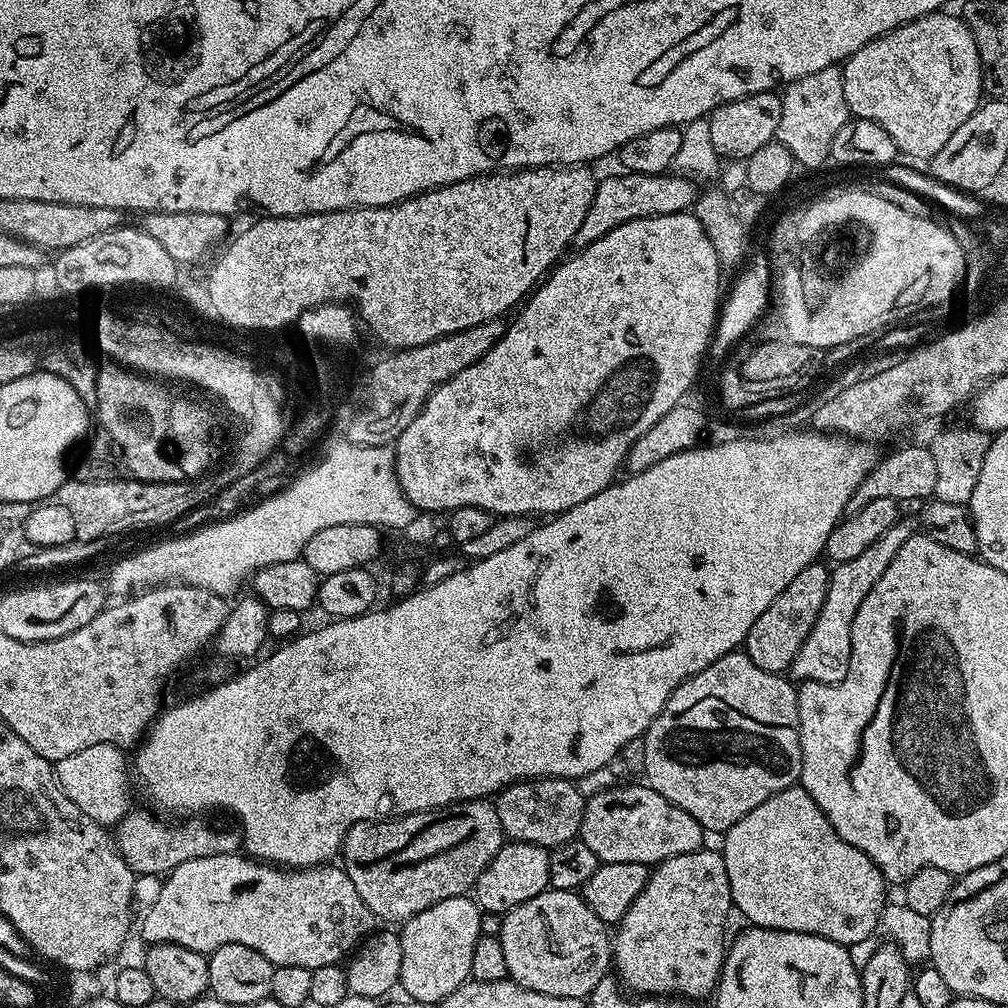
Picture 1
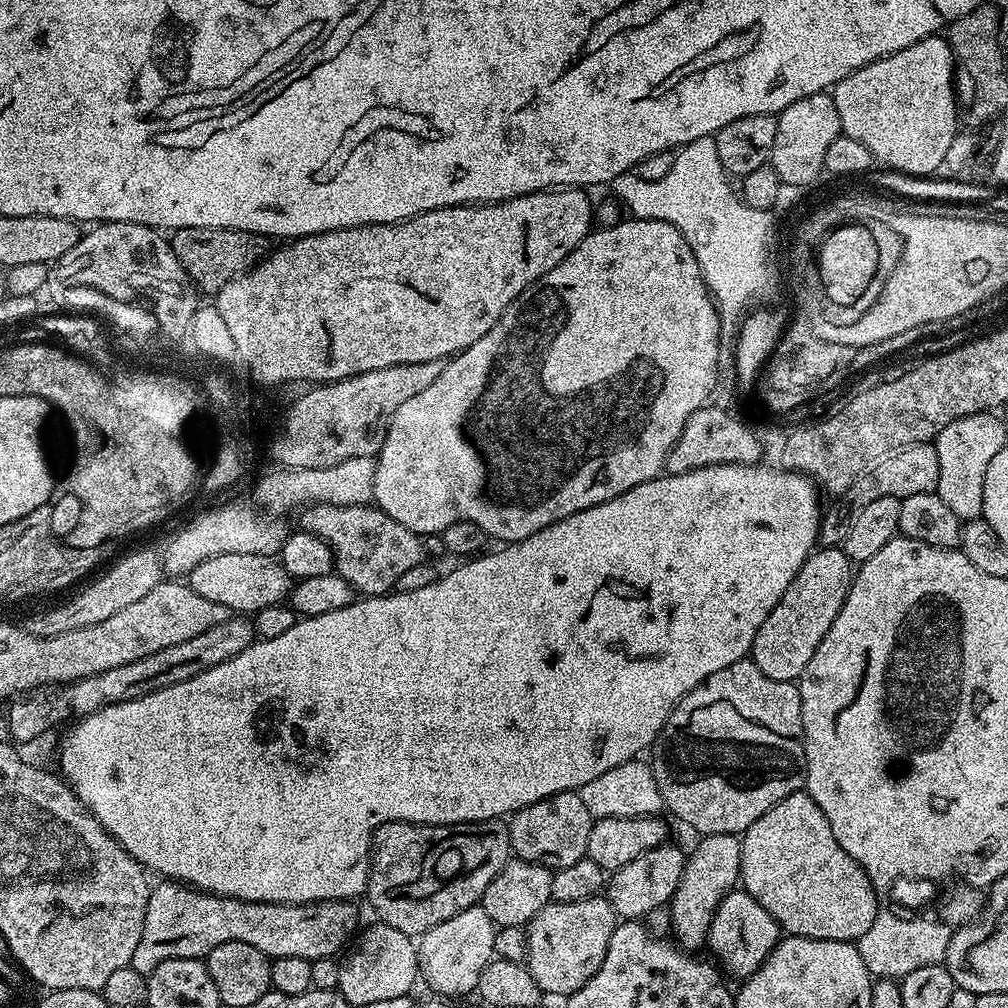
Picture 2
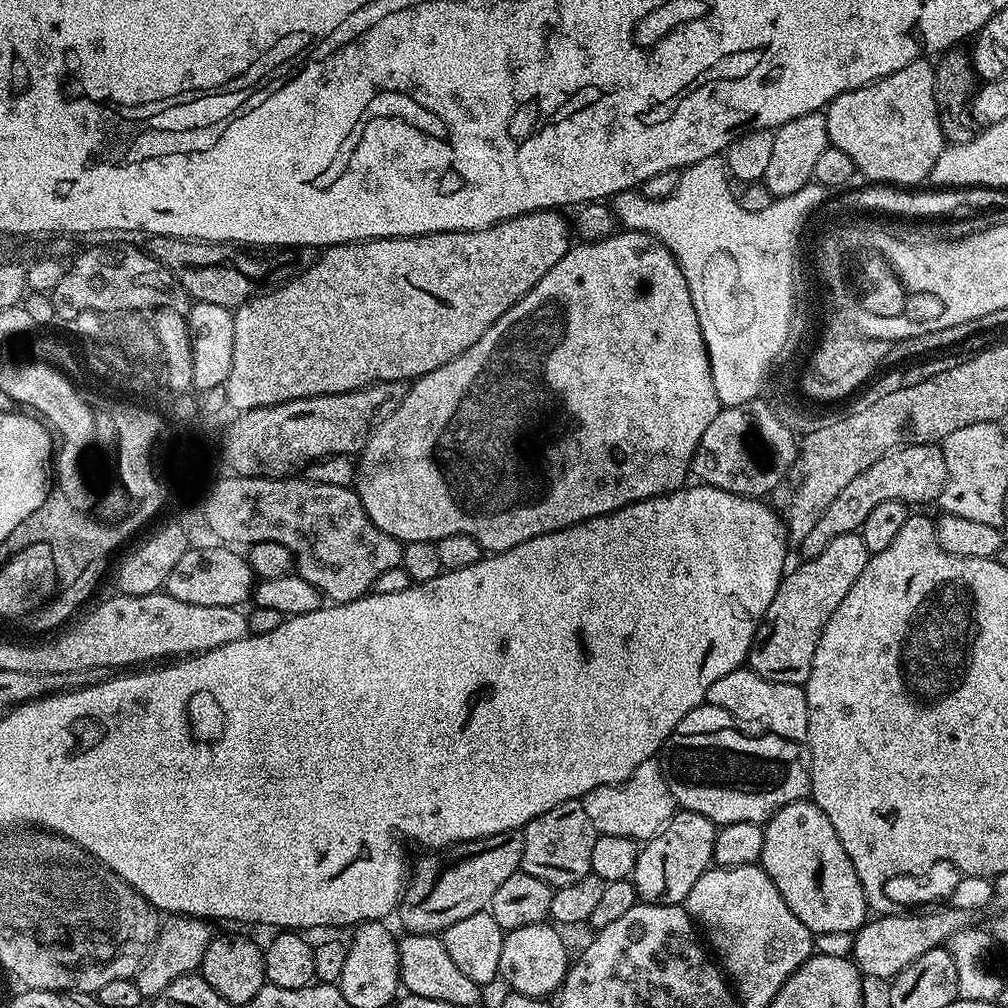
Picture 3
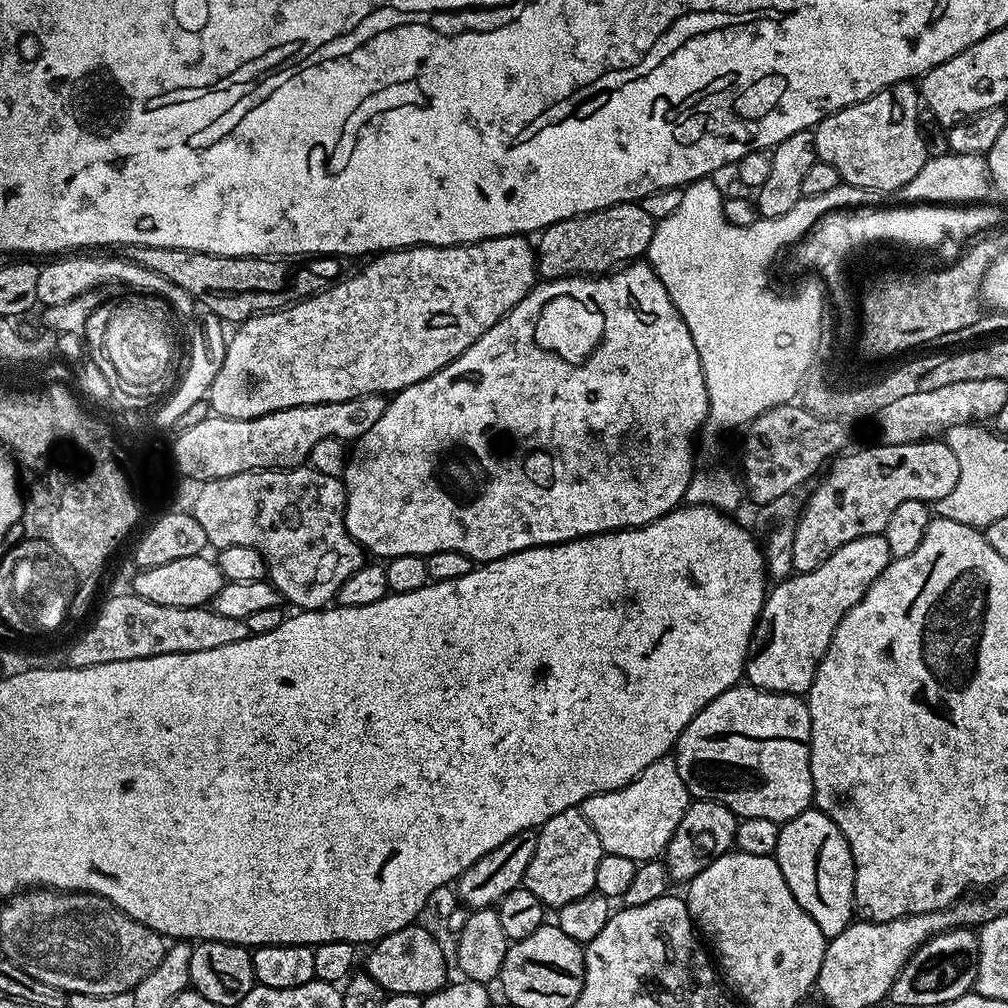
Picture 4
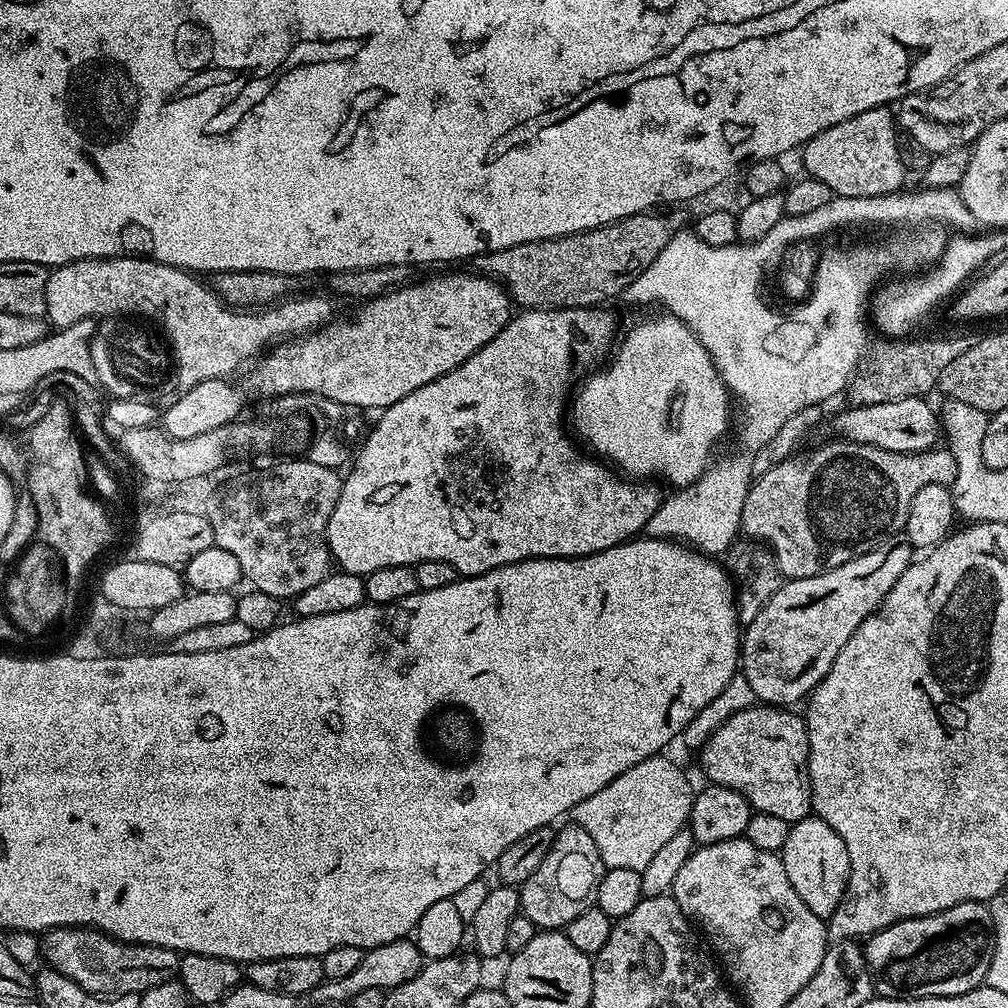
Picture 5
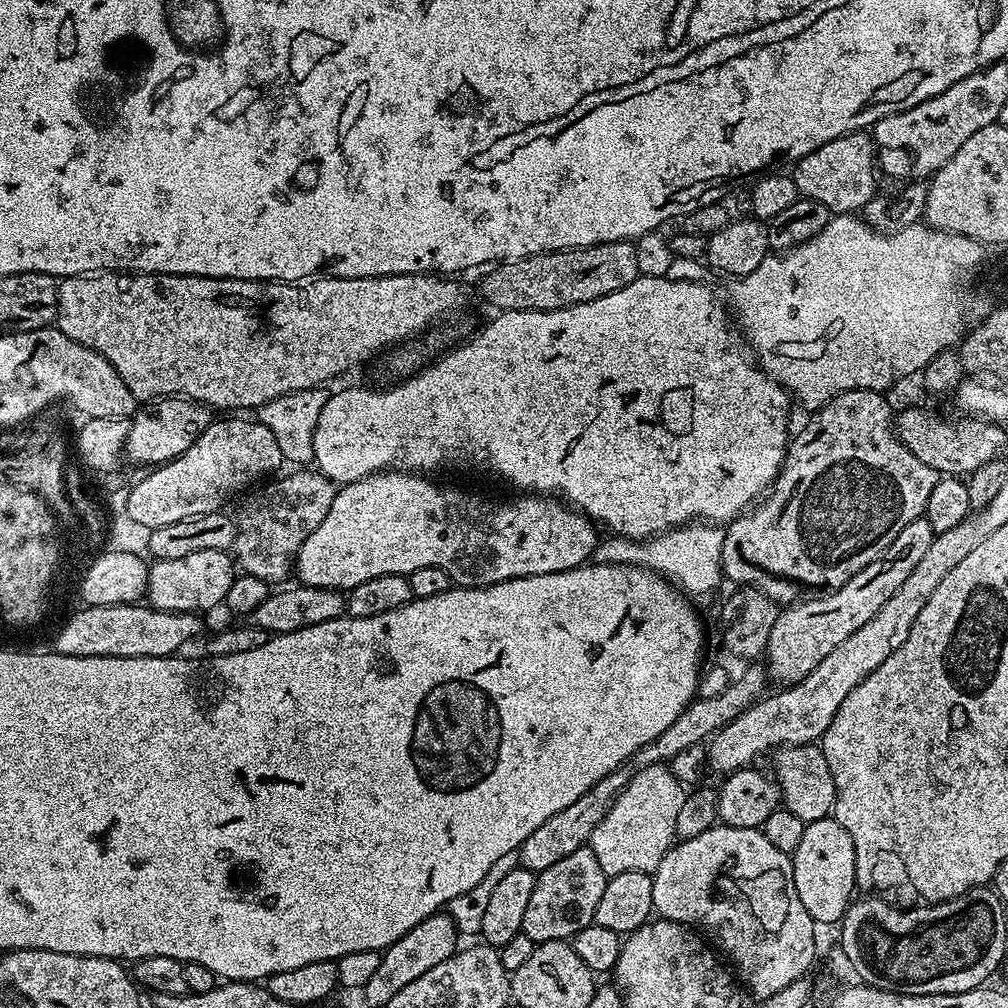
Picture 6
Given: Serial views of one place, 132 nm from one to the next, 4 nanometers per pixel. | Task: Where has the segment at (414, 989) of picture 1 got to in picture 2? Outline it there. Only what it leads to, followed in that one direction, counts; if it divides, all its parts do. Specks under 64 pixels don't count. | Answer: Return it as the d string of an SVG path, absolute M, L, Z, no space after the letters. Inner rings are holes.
M477 906L462 910L462 914L454 914L454 918L446 918L446 922L438 922L438 926L426 930L418 940L419 975L423 983L425 980L440 998L475 993L482 970L494 959L496 929L484 907Z

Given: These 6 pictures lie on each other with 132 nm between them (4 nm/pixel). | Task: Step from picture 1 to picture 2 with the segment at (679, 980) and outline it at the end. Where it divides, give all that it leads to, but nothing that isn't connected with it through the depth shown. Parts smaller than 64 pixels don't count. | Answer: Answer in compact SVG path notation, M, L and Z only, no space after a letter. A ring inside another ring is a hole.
M710 834L709 836L700 836L697 839L696 849L690 852L684 863L684 873L680 879L678 890L672 896L670 909L672 908L672 928L676 931L675 939L681 948L685 950L700 950L704 948L710 922L714 918L714 910L726 898L728 892L733 891L740 884L740 863L742 862L742 846L740 845L740 836L731 836L730 834Z

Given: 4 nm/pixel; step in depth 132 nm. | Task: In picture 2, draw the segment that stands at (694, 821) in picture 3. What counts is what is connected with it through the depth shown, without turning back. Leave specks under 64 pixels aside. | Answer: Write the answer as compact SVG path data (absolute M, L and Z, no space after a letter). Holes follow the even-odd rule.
M672 842L659 844L654 850L646 850L646 854L638 854L634 862L626 862L606 880L606 898L612 903L617 917L621 921L648 918L651 912L667 905L678 890L680 879L684 873L686 852L675 848Z

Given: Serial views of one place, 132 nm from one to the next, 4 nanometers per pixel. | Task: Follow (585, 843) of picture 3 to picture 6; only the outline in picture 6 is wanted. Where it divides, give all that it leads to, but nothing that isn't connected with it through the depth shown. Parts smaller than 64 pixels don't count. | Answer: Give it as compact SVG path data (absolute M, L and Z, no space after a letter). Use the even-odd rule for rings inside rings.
M588 846L574 850L574 854L566 854L566 858L537 875L520 931L532 940L533 945L555 940L571 941L578 930L595 921L598 901L602 898L602 890L606 890L608 878Z

